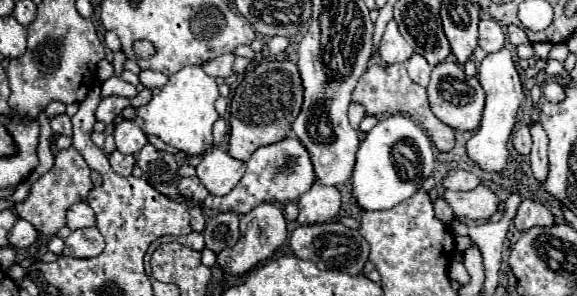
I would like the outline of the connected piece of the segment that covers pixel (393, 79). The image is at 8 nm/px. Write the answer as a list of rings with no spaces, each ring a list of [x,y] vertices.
[[[396,63],[396,65],[372,65],[368,67],[368,71],[360,77],[356,89],[352,91],[352,101],[358,101],[366,107],[368,115],[378,115],[378,113],[406,113],[410,115],[416,123],[420,123],[420,127],[424,131],[428,131],[428,137],[432,139],[432,143],[440,149],[440,151],[450,151],[454,147],[454,129],[444,125],[442,121],[438,121],[430,107],[428,107],[428,97],[426,97],[426,89],[416,85],[408,73],[404,63]]]

